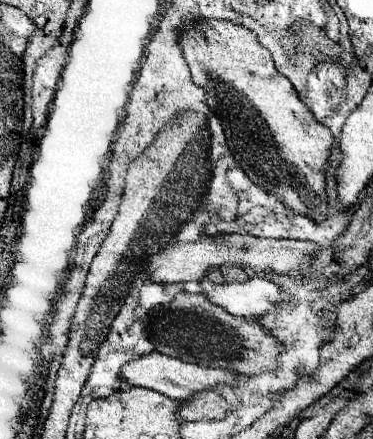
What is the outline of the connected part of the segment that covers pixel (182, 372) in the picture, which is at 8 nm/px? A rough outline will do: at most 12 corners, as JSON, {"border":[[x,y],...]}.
{"border":[[155,353],[125,363],[119,377],[183,401],[233,385],[223,369]]}

